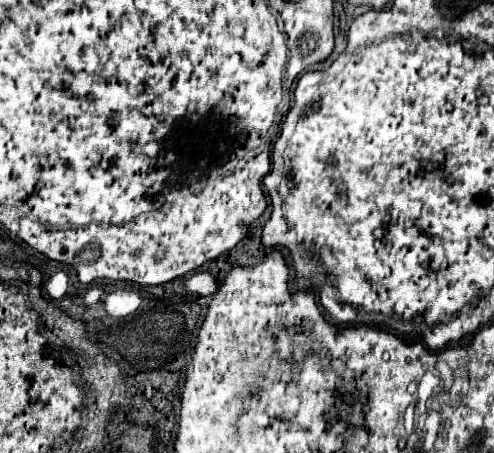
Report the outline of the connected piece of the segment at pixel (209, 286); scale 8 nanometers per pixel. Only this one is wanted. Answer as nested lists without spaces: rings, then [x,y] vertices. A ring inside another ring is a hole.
[[[197,273],[193,275],[185,287],[191,293],[199,293],[199,295],[213,295],[219,289],[219,277],[213,273]]]

